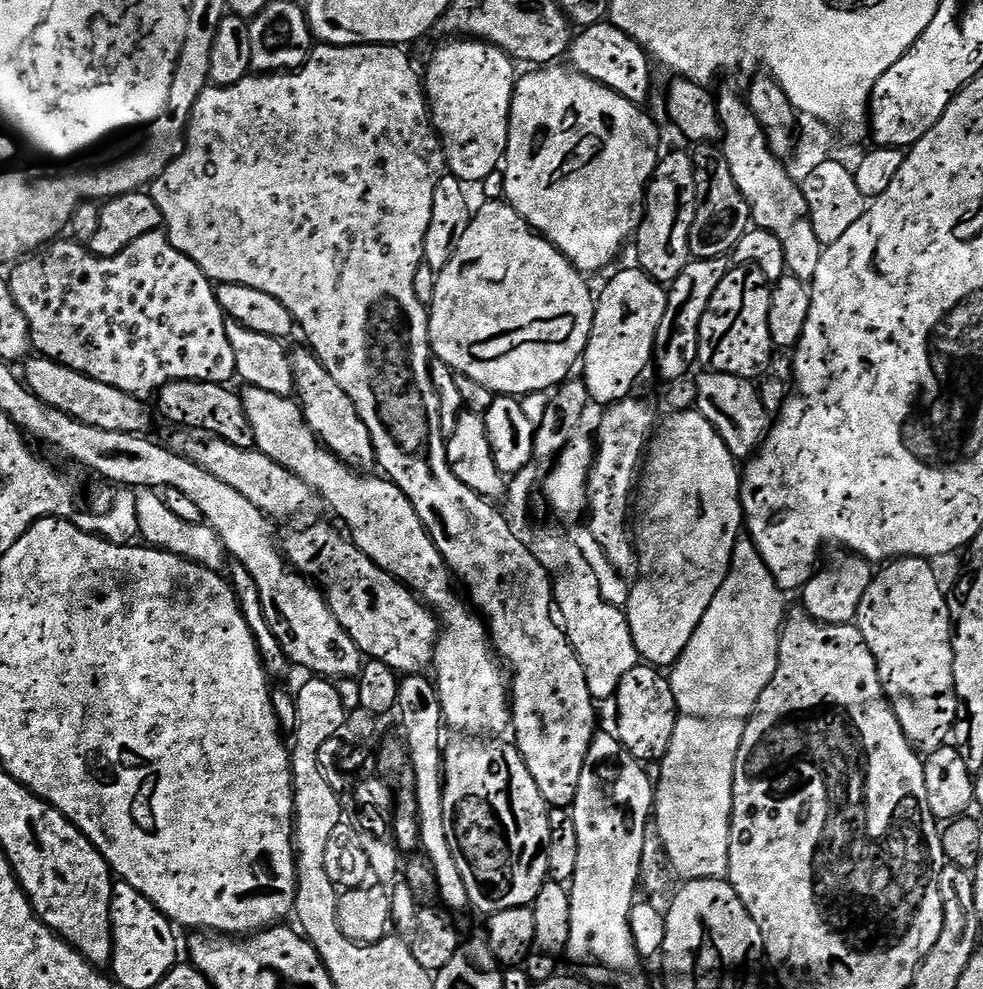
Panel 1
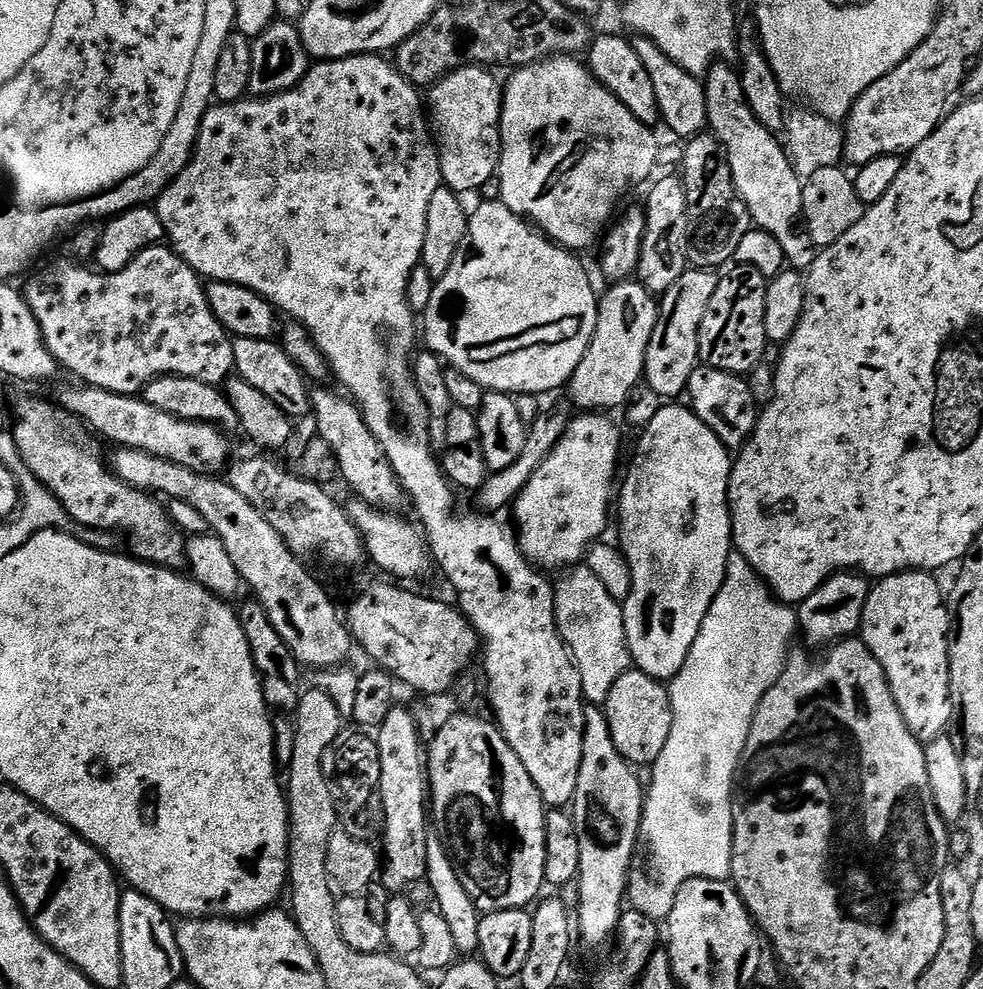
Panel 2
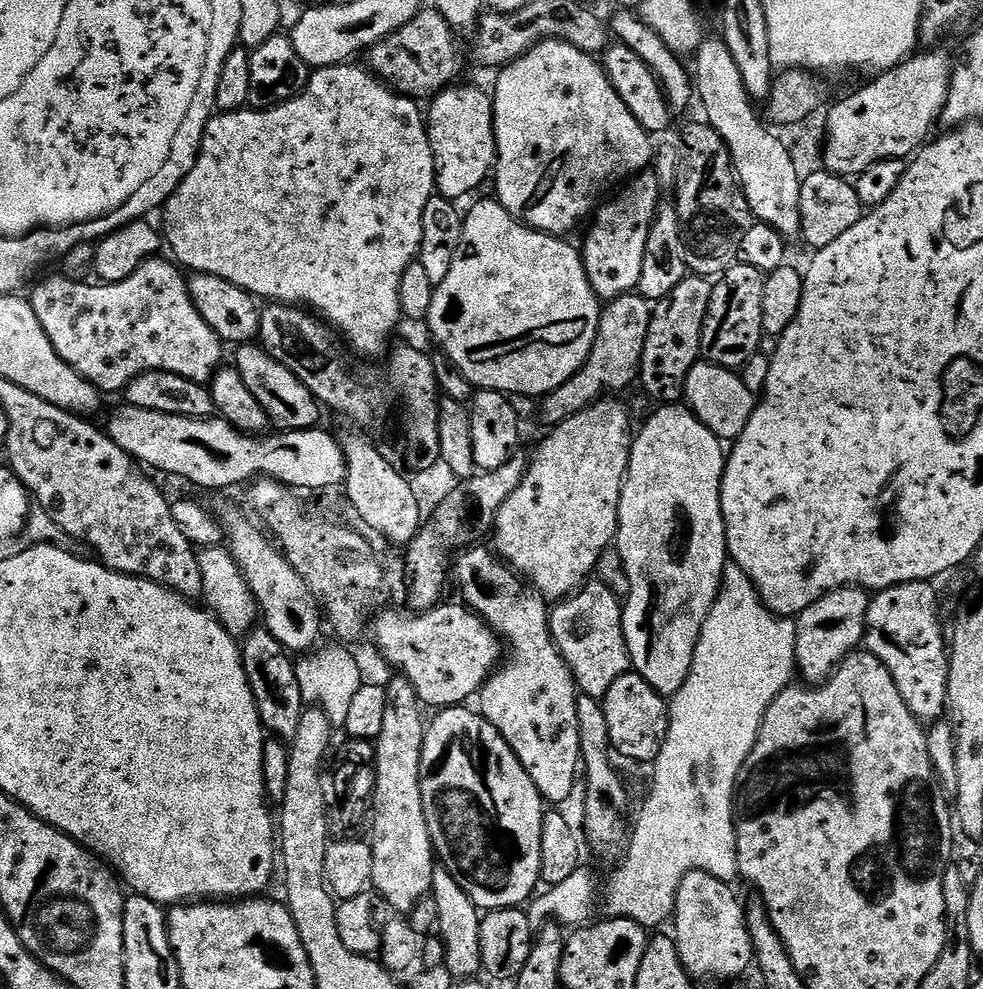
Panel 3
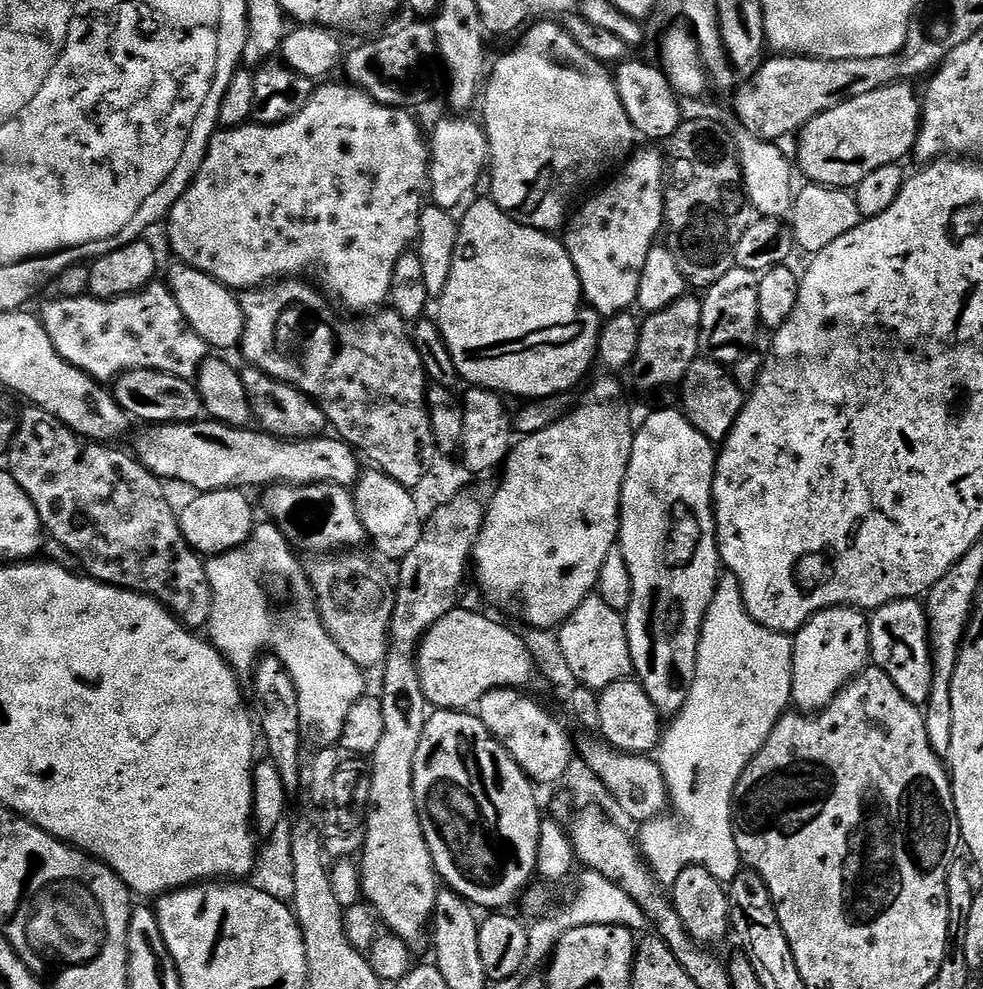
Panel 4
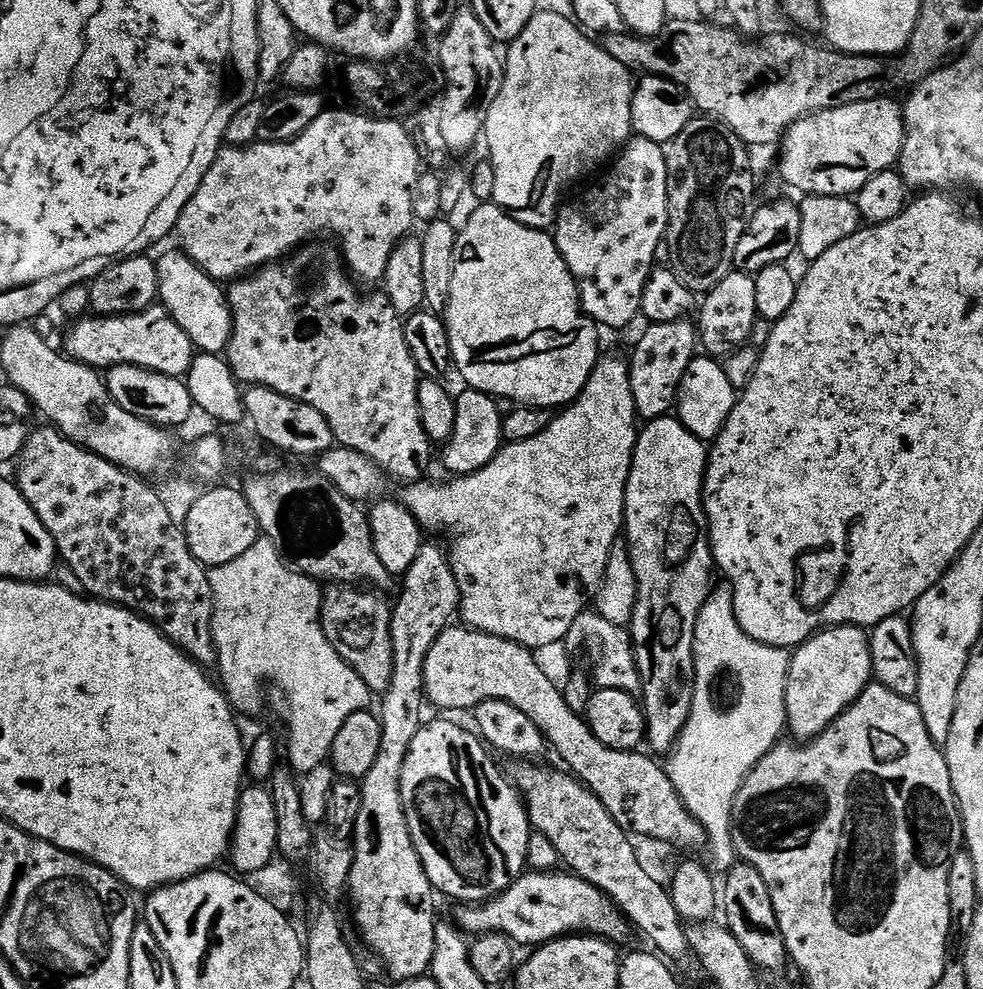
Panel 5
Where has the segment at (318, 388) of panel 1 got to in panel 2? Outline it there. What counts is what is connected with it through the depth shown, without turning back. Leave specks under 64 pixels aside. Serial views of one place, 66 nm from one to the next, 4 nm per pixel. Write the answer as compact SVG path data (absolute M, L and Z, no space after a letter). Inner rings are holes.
M320 388L311 393L310 412L316 415L315 435L325 440L332 448L336 460L338 476L352 487L351 495L381 510L396 510L400 503L405 503L406 493L400 487L396 471L390 466L378 438L370 434L364 415L347 395L339 396L328 388Z

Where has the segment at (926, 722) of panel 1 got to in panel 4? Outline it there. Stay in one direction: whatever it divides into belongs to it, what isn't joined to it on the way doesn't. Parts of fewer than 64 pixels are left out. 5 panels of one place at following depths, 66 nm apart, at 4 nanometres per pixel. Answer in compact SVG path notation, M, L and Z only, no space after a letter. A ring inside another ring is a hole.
M919 599L895 600L871 613L868 650L871 663L886 673L911 704L927 705L932 689L932 649L928 647L928 614Z

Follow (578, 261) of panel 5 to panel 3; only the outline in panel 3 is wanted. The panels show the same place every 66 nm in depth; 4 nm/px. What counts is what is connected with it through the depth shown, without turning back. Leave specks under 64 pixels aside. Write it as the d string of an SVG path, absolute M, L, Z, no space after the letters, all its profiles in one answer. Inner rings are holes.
M645 170L629 179L620 190L613 200L605 199L595 209L587 225L588 233L584 236L584 248L582 247L588 282L604 302L627 296L639 289L646 242L650 238L652 223L656 220L656 213L662 202L660 180L652 170Z

